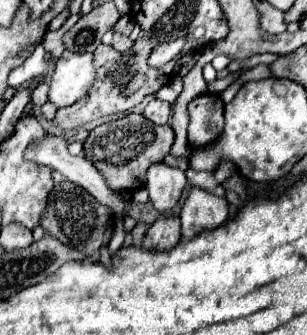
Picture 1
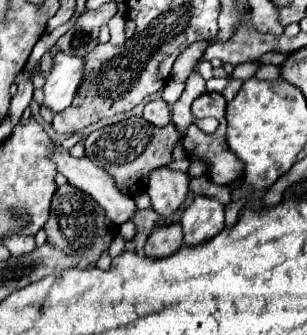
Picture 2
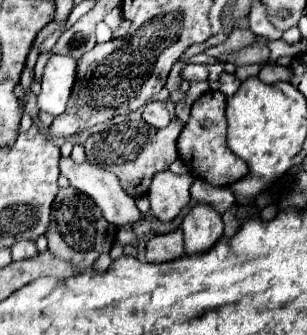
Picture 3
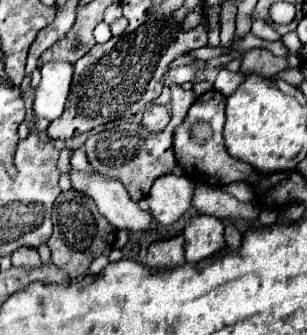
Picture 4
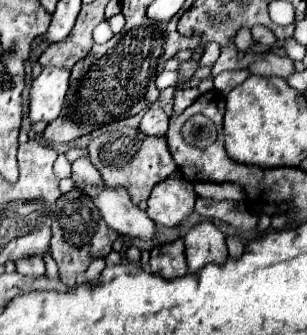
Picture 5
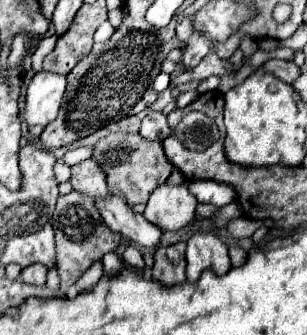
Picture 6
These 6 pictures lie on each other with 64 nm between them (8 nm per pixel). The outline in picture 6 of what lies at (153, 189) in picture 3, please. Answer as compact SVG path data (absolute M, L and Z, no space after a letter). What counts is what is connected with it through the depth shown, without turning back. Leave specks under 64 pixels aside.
M164 182L150 194L144 216L152 224L160 226L160 230L180 230L194 218L196 204L198 200L190 194L188 182Z

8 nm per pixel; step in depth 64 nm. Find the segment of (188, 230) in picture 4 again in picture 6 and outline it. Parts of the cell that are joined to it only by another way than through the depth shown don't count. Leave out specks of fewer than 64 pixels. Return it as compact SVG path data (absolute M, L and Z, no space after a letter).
M196 232L186 242L186 280L196 282L202 270L212 268L216 274L230 270L230 258L226 244L214 232Z

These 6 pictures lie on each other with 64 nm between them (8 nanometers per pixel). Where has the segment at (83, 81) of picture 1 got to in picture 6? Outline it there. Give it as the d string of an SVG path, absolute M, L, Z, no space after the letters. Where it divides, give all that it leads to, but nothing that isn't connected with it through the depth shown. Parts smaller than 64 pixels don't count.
M46 70L34 74L26 90L24 118L28 126L50 124L58 116L64 90L66 90L66 76Z

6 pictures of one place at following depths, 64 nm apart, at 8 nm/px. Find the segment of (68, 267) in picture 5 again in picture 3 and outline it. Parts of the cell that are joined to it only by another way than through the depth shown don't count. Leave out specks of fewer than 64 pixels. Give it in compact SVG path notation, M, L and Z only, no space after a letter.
M70 186L58 190L52 204L52 216L50 216L50 226L46 230L46 238L48 238L48 248L56 252L62 260L72 262L78 270L90 268L102 252L108 252L112 248L116 232L118 228L104 220L100 208L94 204L94 200L90 200L90 196Z

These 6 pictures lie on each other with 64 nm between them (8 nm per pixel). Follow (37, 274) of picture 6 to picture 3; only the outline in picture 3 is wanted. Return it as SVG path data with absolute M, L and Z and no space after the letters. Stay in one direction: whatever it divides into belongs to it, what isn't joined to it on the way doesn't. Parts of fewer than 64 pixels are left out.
M18 240L18 244L12 244L12 260L24 260L28 256L36 256L36 244L32 240Z

